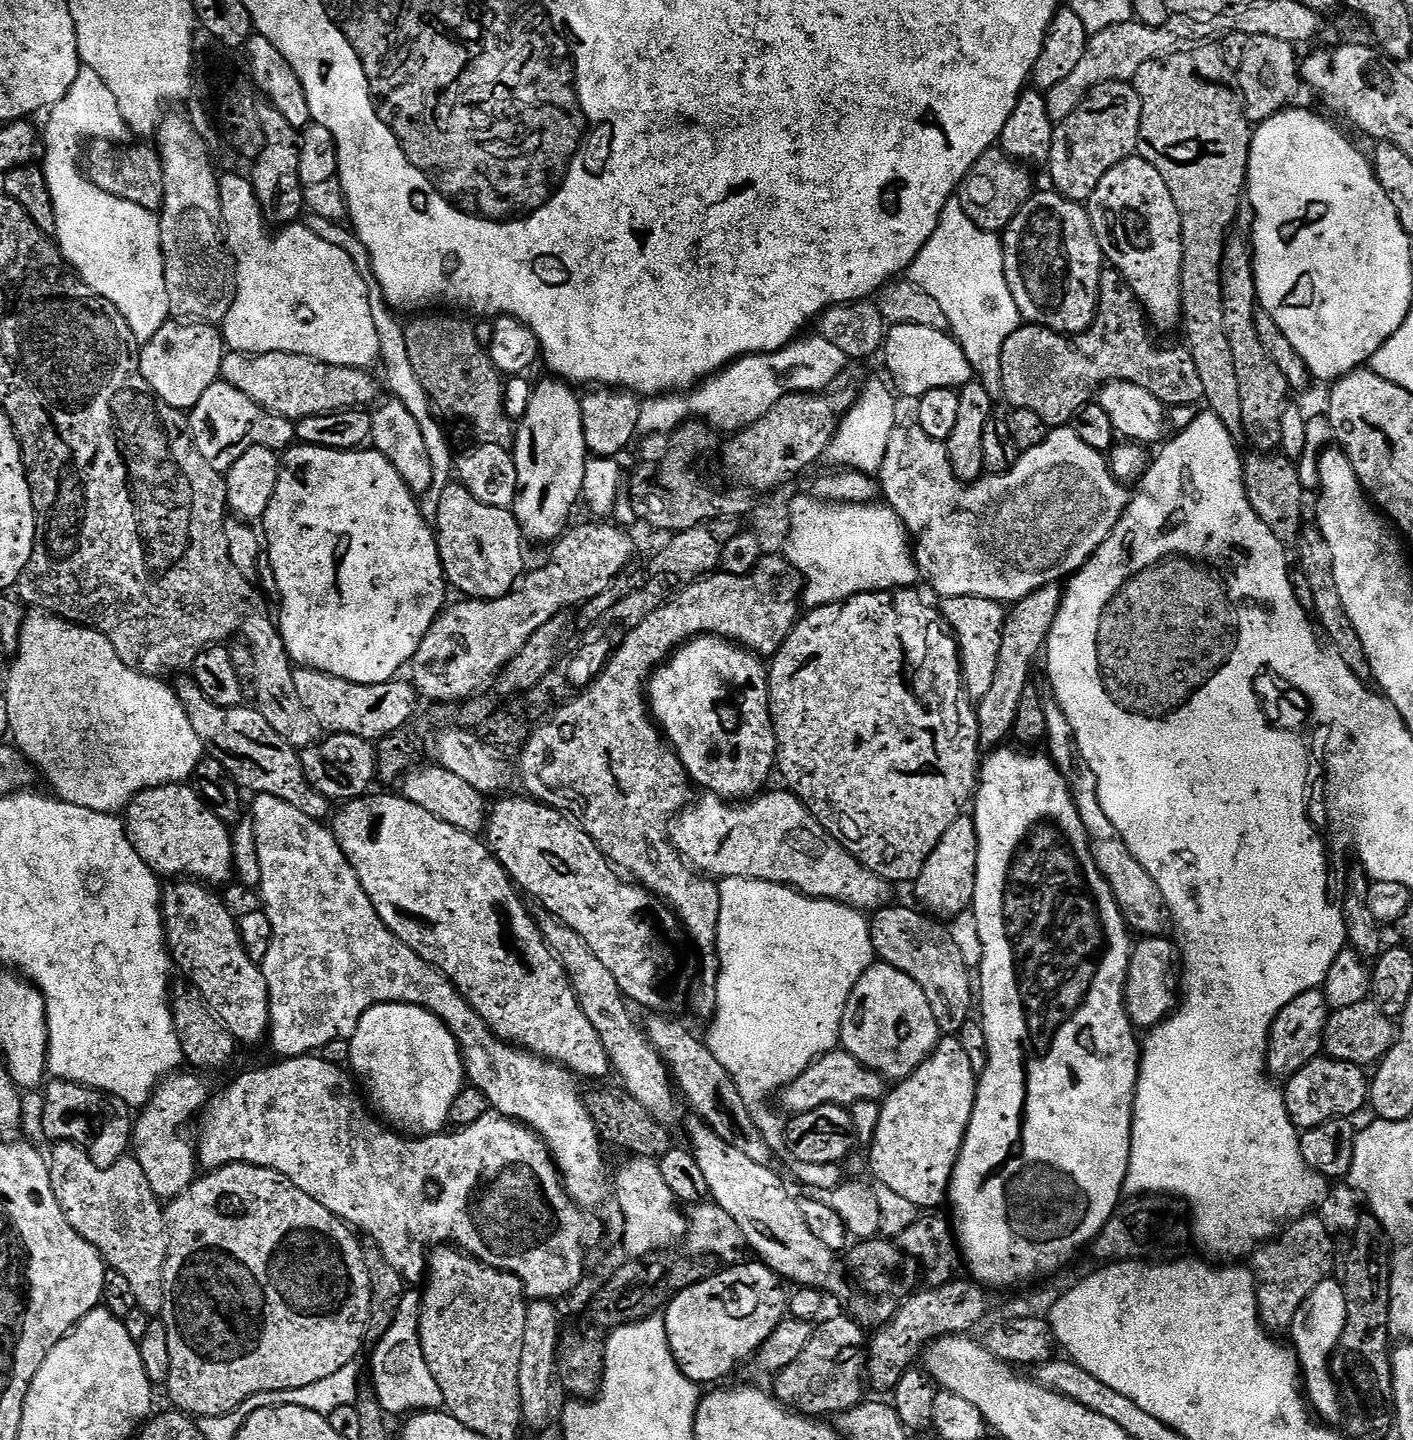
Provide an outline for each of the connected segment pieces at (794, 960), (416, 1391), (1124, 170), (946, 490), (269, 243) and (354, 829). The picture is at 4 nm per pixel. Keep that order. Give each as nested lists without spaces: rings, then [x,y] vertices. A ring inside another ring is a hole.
[[[723,878],[719,886],[716,1010],[706,1043],[714,1058],[718,1058],[718,1062],[722,1062],[724,1069],[732,1075],[738,1094],[742,1094],[752,1115],[760,1119],[759,1125],[765,1132],[768,1145],[773,1150],[780,1150],[786,1144],[782,1120],[780,1124],[779,1118],[764,1103],[768,1096],[793,1084],[815,1060],[837,1051],[846,1002],[854,986],[858,986],[858,978],[862,978],[877,959],[872,945],[872,926],[869,917],[864,917],[865,913],[859,907],[839,900],[805,896],[784,884]]]
[[[408,1294],[397,1312],[390,1330],[375,1345],[372,1356],[372,1380],[376,1383],[375,1397],[389,1417],[403,1417],[425,1410],[436,1410],[444,1404],[442,1387],[435,1381],[423,1356],[420,1341],[421,1297]]]
[[[1133,154],[1127,160],[1118,162],[1098,182],[1094,194],[1086,201],[1088,217],[1092,220],[1092,229],[1098,238],[1100,248],[1104,252],[1105,261],[1122,274],[1125,282],[1132,287],[1134,294],[1140,299],[1144,311],[1148,313],[1151,327],[1157,333],[1172,332],[1181,327],[1180,310],[1180,271],[1182,270],[1182,222],[1178,214],[1178,206],[1174,206],[1174,198],[1170,198],[1170,190],[1166,182],[1162,182],[1162,174],[1150,166],[1139,154]]]
[[[898,426],[890,434],[890,442],[886,446],[886,458],[880,467],[878,481],[883,499],[888,507],[893,508],[900,516],[904,530],[914,545],[916,565],[920,567],[921,577],[926,584],[928,580],[929,586],[937,592],[937,597],[977,596],[978,598],[999,600],[1005,606],[1011,606],[1017,600],[1026,598],[1026,594],[1034,594],[1034,590],[1038,590],[1042,586],[1063,581],[1079,572],[1084,563],[1102,546],[1102,542],[1106,542],[1106,538],[1110,538],[1110,534],[1118,526],[1122,514],[1130,507],[1130,492],[1124,489],[1127,487],[1117,480],[1112,469],[1109,468],[1109,461],[1106,459],[1105,453],[1086,446],[1072,426],[1053,427],[1040,445],[1034,446],[1028,451],[1021,451],[1019,459],[1016,460],[1010,471],[989,473],[987,478],[973,480],[969,484],[961,480],[950,466],[948,446],[945,441],[930,438],[930,434],[926,434],[918,426]]]
[[[226,173],[218,178],[218,182],[221,227],[225,231],[225,243],[236,264],[234,303],[220,326],[227,349],[250,354],[285,352],[305,356],[323,364],[371,369],[371,364],[376,364],[381,359],[378,333],[370,310],[366,283],[358,274],[354,259],[345,250],[318,238],[304,222],[281,227],[277,231],[280,233],[272,240],[271,234],[267,232],[269,229],[260,203],[252,189],[251,179],[247,175]],[[348,344],[356,344],[356,356],[348,356]]]
[[[365,794],[359,796],[357,800],[347,801],[341,807],[344,809],[341,812],[339,809],[335,813],[330,827],[336,833],[336,840],[340,843],[340,848],[347,854],[352,869],[358,874],[358,882],[362,882],[362,890],[366,890],[366,894],[370,898],[378,918],[382,918],[382,922],[387,928],[402,943],[410,946],[410,950],[414,950],[414,954],[418,954],[427,964],[443,972],[445,978],[464,995],[469,1006],[491,1027],[495,1036],[537,1056],[543,1056],[545,1060],[563,1064],[569,1072],[580,1078],[583,1078],[583,1076],[604,1076],[607,1072],[610,1072],[610,1057],[606,1046],[602,1042],[598,1030],[590,1022],[590,1018],[586,1018],[586,1014],[580,1005],[580,998],[576,994],[567,969],[564,968],[564,963],[556,957],[555,953],[552,952],[551,946],[544,940],[537,917],[535,915],[531,916],[528,913],[527,906],[524,905],[525,897],[522,895],[521,889],[516,887],[507,870],[493,856],[492,849],[488,847],[487,843],[475,835],[456,829],[441,818],[436,818],[434,814],[430,814],[429,811],[416,806],[414,802],[401,794],[395,794],[395,796],[372,795]]]

